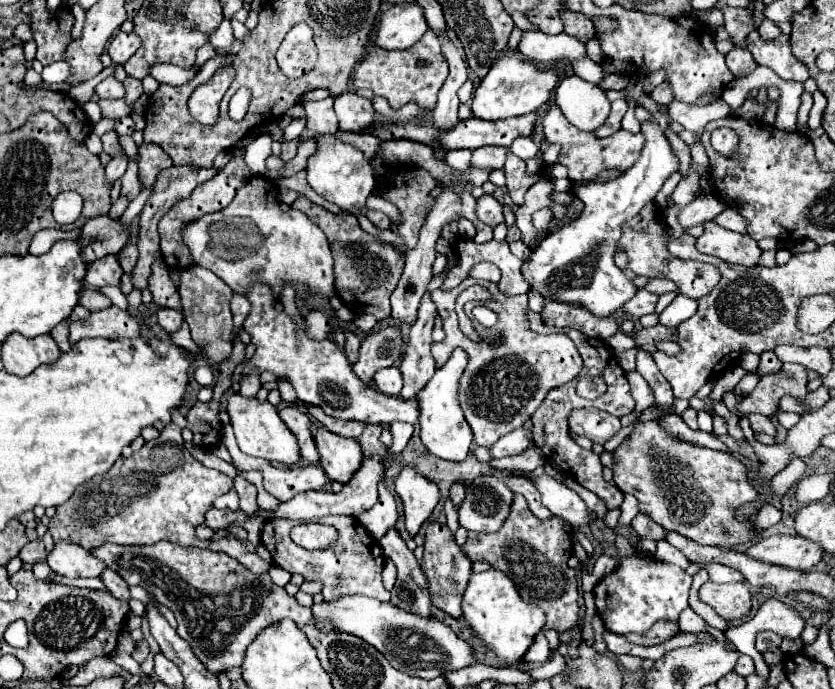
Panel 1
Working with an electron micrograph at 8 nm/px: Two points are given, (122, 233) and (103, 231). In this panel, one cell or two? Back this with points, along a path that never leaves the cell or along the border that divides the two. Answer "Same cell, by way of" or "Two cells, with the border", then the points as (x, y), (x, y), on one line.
Same cell, by way of (112, 233)

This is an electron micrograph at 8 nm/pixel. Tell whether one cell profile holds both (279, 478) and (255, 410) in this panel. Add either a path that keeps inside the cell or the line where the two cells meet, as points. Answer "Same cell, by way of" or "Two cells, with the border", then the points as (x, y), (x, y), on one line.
Two cells, with the border (230, 424), (242, 452), (250, 456), (265, 458), (272, 464), (283, 465), (283, 467), (294, 467), (297, 465)

